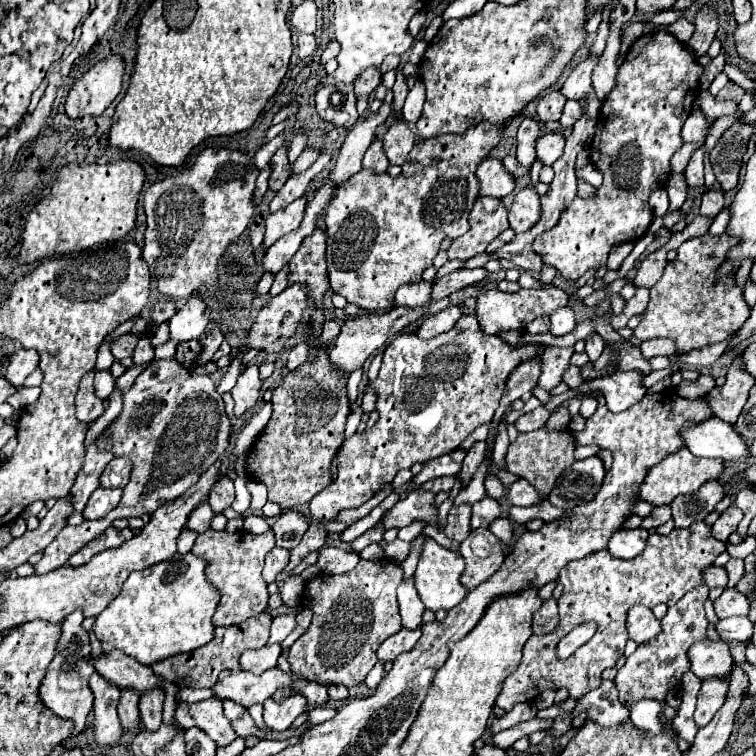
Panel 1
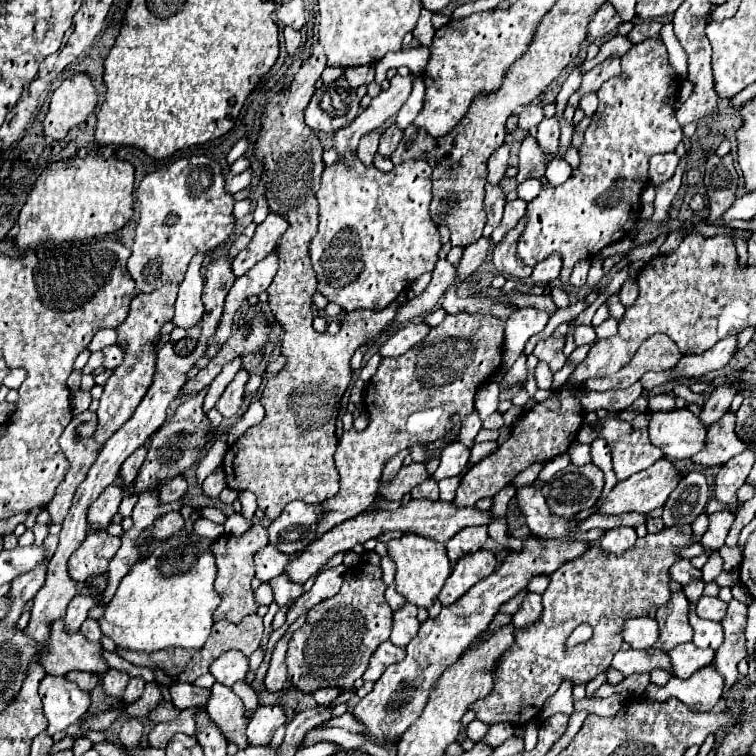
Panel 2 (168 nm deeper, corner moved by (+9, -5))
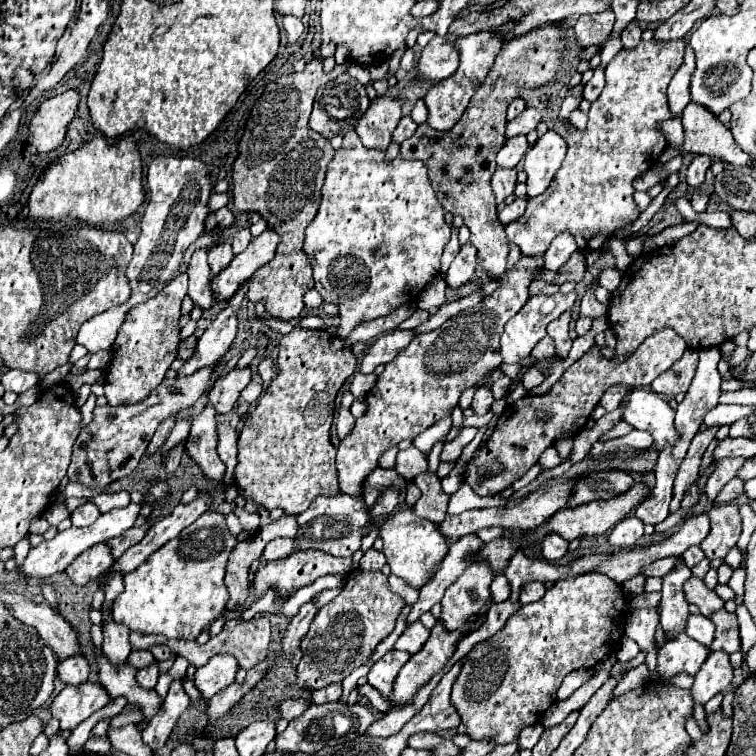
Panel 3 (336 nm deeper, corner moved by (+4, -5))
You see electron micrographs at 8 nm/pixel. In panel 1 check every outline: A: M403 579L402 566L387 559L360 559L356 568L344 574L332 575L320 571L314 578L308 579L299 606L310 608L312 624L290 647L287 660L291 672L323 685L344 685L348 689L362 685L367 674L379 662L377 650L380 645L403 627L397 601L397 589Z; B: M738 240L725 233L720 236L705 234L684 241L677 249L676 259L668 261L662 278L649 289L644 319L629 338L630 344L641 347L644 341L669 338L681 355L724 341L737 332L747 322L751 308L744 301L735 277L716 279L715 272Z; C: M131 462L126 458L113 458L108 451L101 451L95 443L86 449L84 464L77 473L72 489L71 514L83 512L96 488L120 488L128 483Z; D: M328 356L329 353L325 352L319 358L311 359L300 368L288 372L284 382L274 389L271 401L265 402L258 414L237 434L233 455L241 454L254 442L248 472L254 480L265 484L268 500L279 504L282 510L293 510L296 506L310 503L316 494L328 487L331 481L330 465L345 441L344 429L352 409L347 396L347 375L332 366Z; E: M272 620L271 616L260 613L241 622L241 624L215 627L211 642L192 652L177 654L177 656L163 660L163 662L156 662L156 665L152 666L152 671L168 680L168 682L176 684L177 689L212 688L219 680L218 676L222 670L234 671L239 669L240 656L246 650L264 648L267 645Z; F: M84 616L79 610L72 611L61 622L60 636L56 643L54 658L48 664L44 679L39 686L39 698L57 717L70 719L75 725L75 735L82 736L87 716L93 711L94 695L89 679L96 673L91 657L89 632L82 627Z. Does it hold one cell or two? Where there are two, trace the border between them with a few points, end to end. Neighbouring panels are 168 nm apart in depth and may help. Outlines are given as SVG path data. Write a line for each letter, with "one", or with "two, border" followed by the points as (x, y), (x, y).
A: one
B: one
C: two, border (113, 458), (103, 468), (99, 476), (100, 486)
D: two, border (271, 401), (271, 416), (254, 441)
E: one
F: one

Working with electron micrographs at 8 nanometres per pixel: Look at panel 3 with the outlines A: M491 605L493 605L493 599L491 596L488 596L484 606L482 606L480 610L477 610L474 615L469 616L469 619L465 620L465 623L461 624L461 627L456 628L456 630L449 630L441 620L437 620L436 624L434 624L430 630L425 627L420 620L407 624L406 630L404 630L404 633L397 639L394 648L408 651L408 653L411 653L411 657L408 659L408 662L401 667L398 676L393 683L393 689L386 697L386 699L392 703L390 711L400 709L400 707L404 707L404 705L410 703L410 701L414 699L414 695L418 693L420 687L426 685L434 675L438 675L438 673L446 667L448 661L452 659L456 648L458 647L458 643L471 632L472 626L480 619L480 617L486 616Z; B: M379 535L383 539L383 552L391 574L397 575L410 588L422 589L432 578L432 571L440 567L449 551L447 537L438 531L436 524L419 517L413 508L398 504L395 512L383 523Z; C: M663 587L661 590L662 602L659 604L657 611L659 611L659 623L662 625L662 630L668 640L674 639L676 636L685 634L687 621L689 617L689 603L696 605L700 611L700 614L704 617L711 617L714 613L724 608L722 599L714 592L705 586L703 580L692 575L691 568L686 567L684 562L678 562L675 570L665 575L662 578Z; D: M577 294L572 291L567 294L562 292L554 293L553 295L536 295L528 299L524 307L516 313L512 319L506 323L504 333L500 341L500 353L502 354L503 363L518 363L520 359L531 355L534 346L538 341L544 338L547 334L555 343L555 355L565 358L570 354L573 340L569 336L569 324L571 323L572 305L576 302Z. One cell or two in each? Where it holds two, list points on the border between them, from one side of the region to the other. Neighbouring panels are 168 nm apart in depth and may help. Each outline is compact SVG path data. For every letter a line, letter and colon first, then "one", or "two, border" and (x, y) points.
A: two, border (429, 630), (425, 641), (418, 650), (411, 654)
B: one
C: two, border (692, 576), (682, 587), (685, 598), (689, 602)
D: two, border (570, 311), (566, 310), (553, 320), (546, 328), (547, 333)

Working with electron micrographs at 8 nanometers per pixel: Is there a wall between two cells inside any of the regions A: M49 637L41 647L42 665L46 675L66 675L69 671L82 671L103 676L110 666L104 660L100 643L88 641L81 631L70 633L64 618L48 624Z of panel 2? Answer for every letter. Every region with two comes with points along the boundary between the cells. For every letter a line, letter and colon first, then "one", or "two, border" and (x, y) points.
A: one

